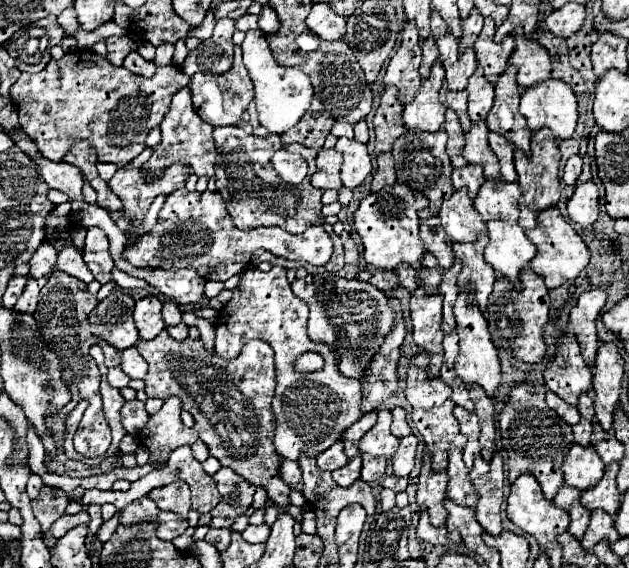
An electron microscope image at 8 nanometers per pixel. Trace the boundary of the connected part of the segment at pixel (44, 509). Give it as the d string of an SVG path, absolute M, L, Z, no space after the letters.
M44 485L40 489L40 497L32 501L32 509L34 509L34 515L36 519L40 521L42 525L42 533L44 533L44 543L48 547L52 547L56 543L56 539L52 537L50 533L50 527L52 523L64 515L64 509L68 505L68 497L64 491L60 489L54 489L54 487L48 487Z

